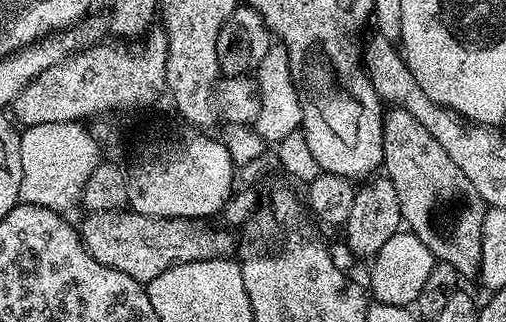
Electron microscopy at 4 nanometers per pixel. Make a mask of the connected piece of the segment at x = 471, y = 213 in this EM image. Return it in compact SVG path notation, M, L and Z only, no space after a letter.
M393 108L384 115L383 174L395 184L404 225L430 249L434 259L453 266L458 275L476 275L481 264L481 236L486 205L479 192L463 176L459 164L411 116L411 112Z

